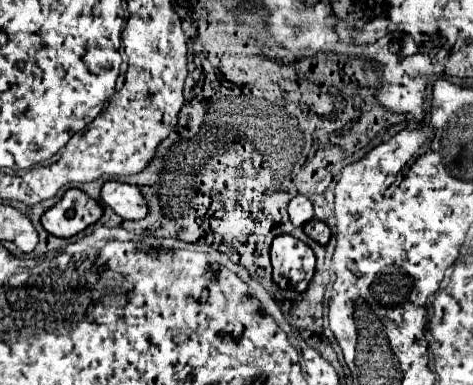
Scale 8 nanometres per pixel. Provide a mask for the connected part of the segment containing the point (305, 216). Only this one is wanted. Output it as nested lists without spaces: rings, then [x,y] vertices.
[[[305,195],[293,197],[291,203],[289,203],[289,217],[291,217],[291,223],[295,227],[301,227],[307,221],[311,221],[313,219],[313,205],[311,205],[311,201]]]

